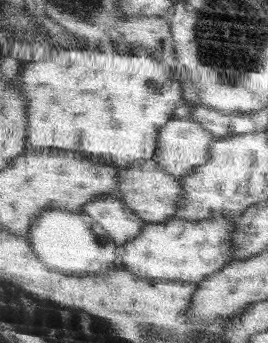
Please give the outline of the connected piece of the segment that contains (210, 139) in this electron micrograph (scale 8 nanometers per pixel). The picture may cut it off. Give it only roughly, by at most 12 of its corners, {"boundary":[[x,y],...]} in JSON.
{"boundary":[[192,117],[161,132],[154,159],[184,178],[213,158],[213,133]]}

